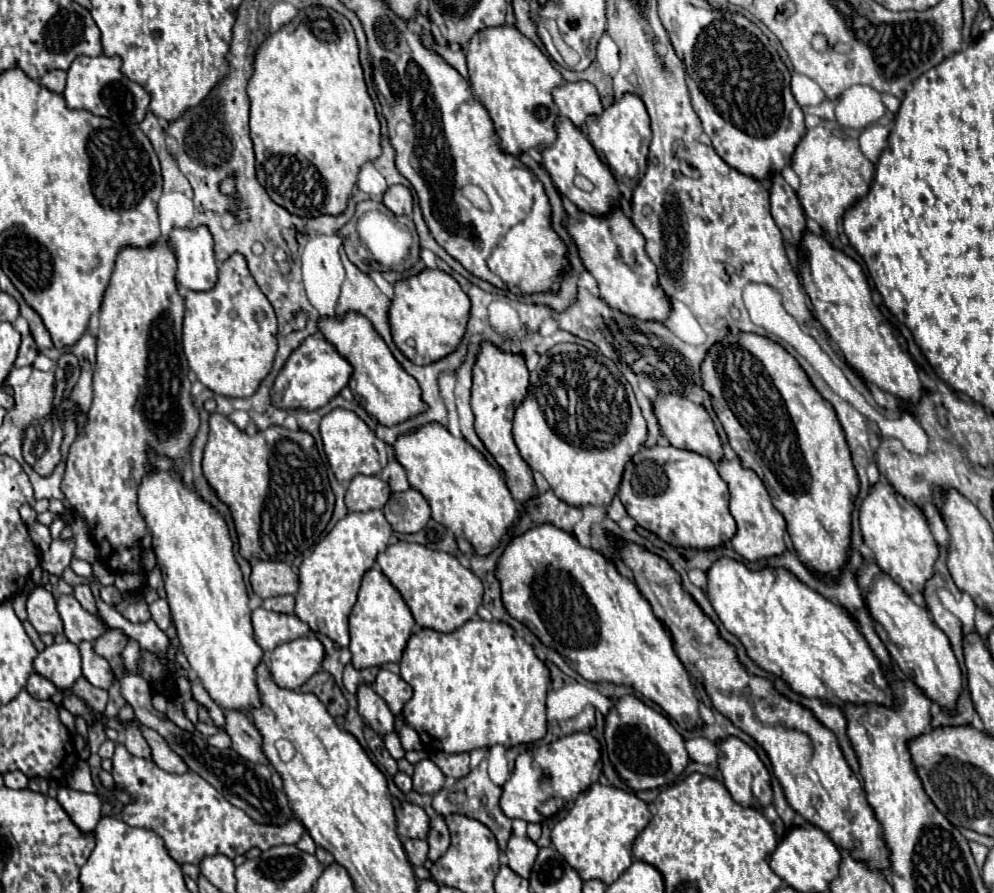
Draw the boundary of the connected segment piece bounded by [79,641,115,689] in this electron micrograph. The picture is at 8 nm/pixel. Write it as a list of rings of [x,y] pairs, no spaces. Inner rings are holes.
[[[83,641],[79,643],[79,651],[81,651],[81,657],[83,657],[83,677],[95,685],[95,687],[101,687],[101,689],[109,689],[115,681],[115,675],[111,671],[111,665],[107,659],[99,657],[91,643]]]

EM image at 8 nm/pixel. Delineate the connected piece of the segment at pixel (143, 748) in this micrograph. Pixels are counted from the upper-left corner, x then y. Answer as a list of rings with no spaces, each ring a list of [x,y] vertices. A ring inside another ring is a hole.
[[[131,721],[123,733],[123,743],[127,747],[127,751],[131,755],[137,755],[137,757],[143,757],[143,759],[151,759],[151,747],[147,745],[147,741],[143,739],[139,727],[137,727],[137,721]]]

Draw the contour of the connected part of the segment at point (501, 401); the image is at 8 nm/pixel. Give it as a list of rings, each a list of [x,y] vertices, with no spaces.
[[[483,341],[479,345],[479,353],[473,365],[473,385],[471,385],[471,409],[475,415],[475,431],[489,449],[489,453],[495,457],[495,461],[501,465],[507,477],[509,491],[519,503],[525,503],[529,497],[535,495],[531,469],[521,459],[519,449],[511,435],[513,413],[517,405],[521,405],[521,401],[525,399],[527,387],[529,387],[529,371],[525,365],[525,357],[521,353],[507,353],[489,341]]]

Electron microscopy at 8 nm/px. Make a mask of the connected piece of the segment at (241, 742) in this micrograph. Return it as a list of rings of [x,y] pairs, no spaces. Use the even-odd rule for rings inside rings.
[[[227,711],[225,719],[227,719],[225,729],[233,741],[231,749],[253,763],[269,765],[261,747],[261,733],[257,731],[257,727],[239,711]]]

